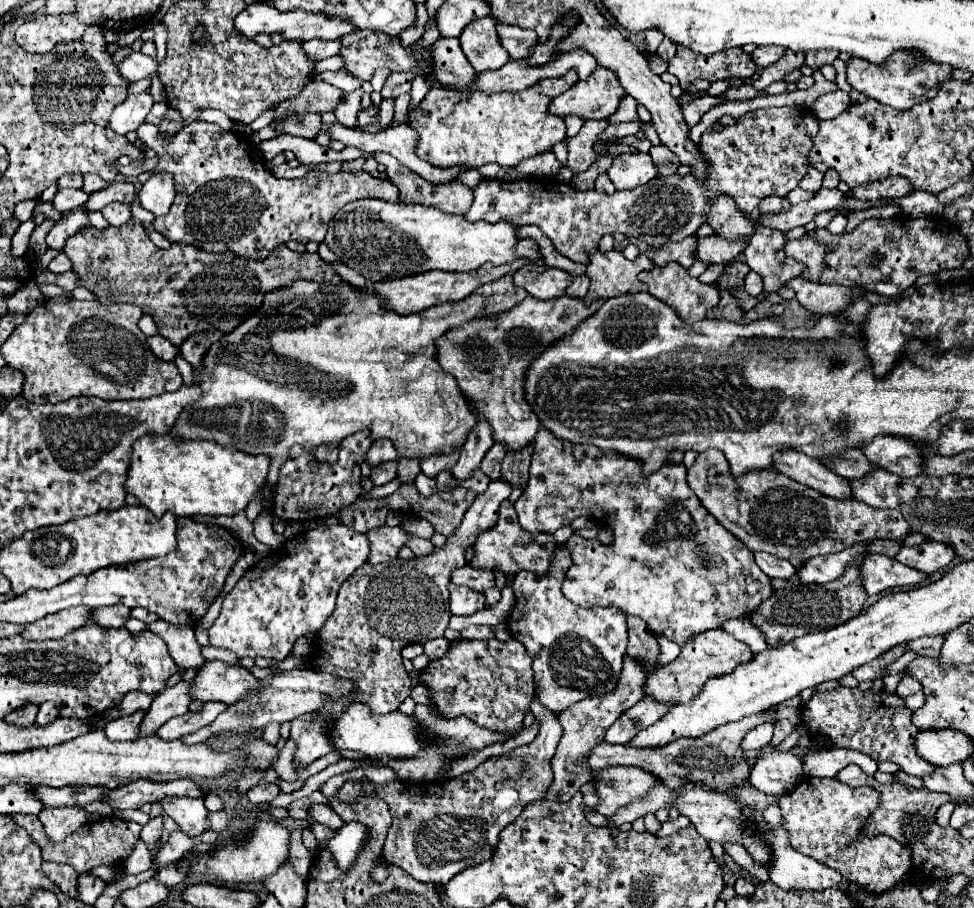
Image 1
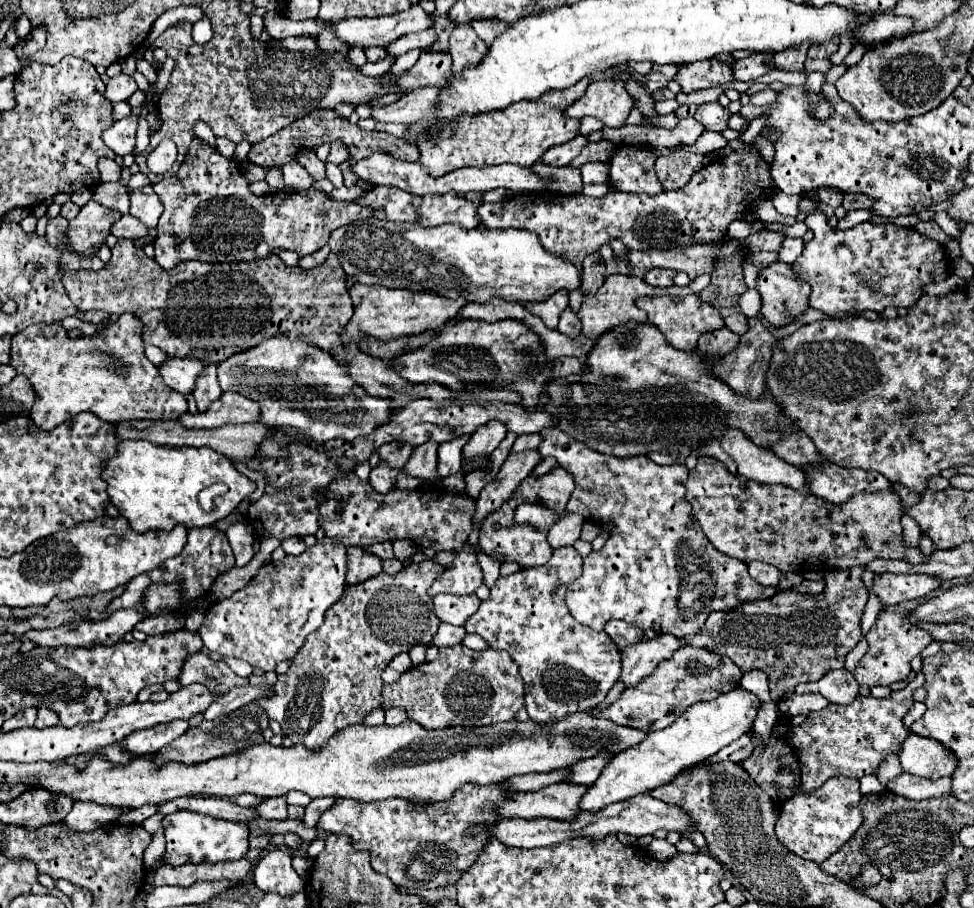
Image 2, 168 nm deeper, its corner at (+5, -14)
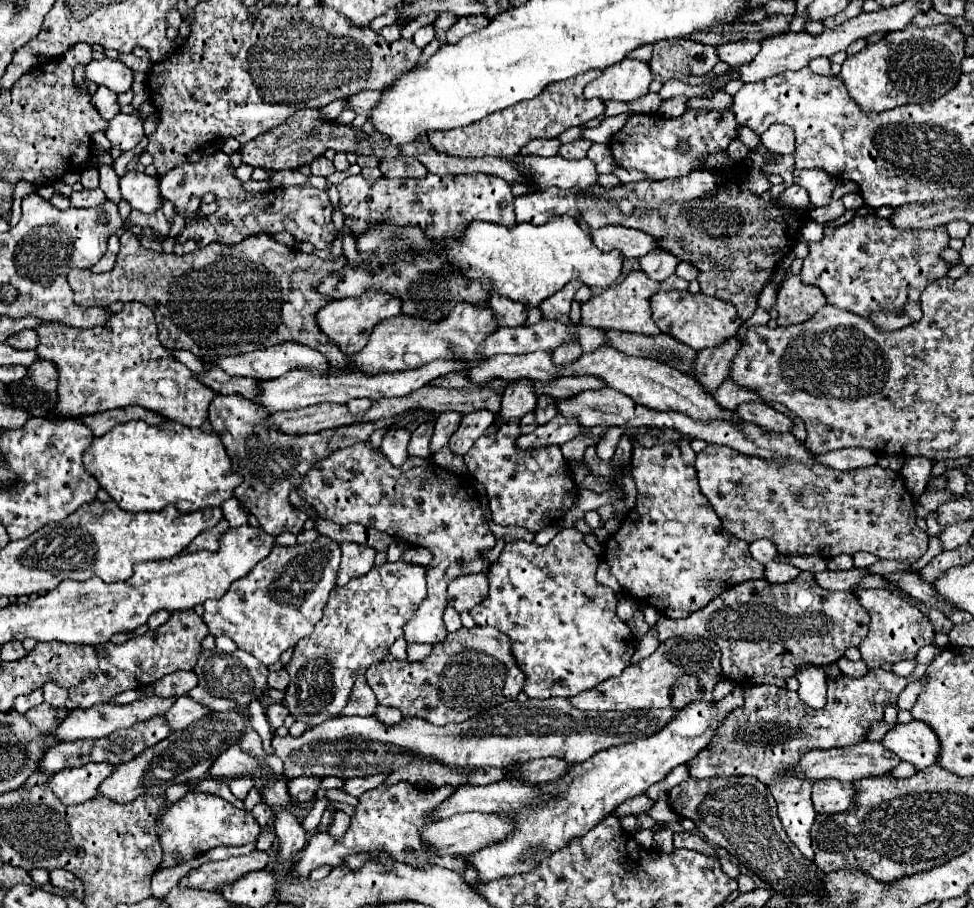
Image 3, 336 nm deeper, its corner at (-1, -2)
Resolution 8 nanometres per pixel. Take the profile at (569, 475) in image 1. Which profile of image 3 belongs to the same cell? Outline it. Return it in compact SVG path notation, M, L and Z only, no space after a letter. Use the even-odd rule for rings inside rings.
M634 438L632 442L632 478L636 482L636 504L624 516L616 534L612 534L604 544L602 560L608 564L610 574L620 582L622 590L644 600L646 604L666 612L670 618L688 618L690 614L702 610L712 598L722 594L726 588L746 582L746 580L762 580L764 566L754 562L748 552L748 544L734 538L726 532L716 518L710 504L706 504L706 496L698 488L696 478L696 452L690 448L688 440L658 444L652 448L640 446Z

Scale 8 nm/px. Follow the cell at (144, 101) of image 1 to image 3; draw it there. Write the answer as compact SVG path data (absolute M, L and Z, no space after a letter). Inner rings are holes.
M116 114L110 124L108 124L108 130L106 130L106 136L108 140L112 142L114 148L122 150L122 152L128 152L132 150L140 138L144 136L142 132L142 122L134 116L134 114Z

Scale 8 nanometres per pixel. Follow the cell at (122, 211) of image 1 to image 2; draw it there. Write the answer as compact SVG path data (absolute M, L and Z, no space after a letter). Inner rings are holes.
M126 214L126 216L122 216L122 218L112 226L112 234L114 234L116 238L136 240L136 238L148 236L148 228L146 228L144 224L140 224L134 216Z

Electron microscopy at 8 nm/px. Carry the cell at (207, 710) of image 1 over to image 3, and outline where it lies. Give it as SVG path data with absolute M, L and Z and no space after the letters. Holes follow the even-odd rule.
M278 670L278 672L270 672L268 674L268 686L276 688L276 690L284 690L288 686L288 674L286 670Z

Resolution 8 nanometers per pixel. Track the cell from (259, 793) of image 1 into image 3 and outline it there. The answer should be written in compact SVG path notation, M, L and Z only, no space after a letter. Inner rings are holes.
M292 778L288 782L290 798L294 798L294 802L302 806L312 802L316 790L318 790L318 778Z

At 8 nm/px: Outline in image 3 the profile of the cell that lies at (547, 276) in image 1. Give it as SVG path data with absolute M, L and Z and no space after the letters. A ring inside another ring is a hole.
M572 280L568 282L562 290L558 290L554 296L546 298L538 308L544 314L546 320L554 320L554 322L568 322L568 314L570 314L570 302L574 298L574 292L582 286L582 282Z

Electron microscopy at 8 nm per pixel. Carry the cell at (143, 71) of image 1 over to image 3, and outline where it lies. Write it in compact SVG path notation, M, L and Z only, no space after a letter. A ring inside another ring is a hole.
M92 60L86 64L86 78L96 82L98 86L106 86L112 92L126 92L134 82L134 70L130 70L120 60Z

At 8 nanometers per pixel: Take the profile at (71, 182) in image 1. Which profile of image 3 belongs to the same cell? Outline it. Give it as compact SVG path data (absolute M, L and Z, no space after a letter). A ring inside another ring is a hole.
M88 168L88 170L84 170L80 182L82 182L84 188L98 188L98 168Z

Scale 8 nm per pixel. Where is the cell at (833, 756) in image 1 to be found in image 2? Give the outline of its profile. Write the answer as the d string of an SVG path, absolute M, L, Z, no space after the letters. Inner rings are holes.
M864 776L864 778L860 780L860 784L862 784L862 786L860 786L862 794L878 794L878 792L884 792L884 790L886 790L876 776Z

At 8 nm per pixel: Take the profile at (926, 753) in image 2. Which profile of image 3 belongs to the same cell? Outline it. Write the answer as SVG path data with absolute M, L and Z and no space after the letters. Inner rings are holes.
M918 720L898 724L884 736L882 744L888 746L892 752L896 752L902 760L910 762L916 770L924 770L936 764L942 752L936 732L928 724Z

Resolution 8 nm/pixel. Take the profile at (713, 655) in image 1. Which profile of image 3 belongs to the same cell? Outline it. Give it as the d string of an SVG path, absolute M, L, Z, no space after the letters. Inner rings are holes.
M678 636L666 640L666 644L660 644L656 652L644 660L640 660L636 666L628 666L618 678L610 678L602 682L602 686L596 686L594 690L586 690L574 698L570 698L572 706L580 710L648 710L648 708L676 708L694 702L694 700L712 700L714 686L724 680L722 666L720 666L720 650L714 642L700 638L700 636Z

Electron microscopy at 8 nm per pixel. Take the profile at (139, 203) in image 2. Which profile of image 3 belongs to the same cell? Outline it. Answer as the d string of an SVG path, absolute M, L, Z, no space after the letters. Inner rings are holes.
M130 170L120 178L120 190L122 198L144 214L154 214L164 206L164 200L160 196L160 180L156 176Z

